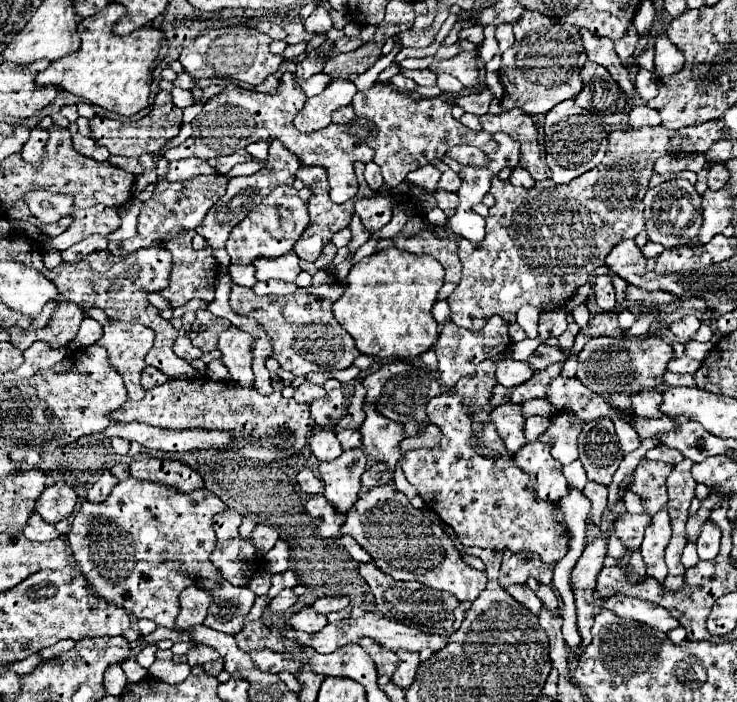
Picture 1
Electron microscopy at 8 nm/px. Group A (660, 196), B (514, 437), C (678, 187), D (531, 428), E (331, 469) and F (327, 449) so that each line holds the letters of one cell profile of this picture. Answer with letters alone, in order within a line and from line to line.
A C
B
D
E
F

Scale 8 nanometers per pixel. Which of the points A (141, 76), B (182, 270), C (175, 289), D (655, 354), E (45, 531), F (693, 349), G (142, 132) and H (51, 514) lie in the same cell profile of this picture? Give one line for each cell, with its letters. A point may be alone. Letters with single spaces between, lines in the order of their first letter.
A
B C
D
E
F
G
H

